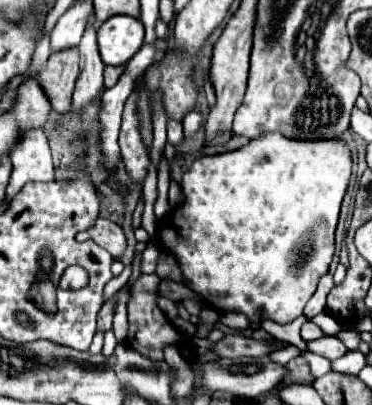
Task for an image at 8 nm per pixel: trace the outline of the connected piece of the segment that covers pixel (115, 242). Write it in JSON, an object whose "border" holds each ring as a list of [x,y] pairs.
{"border":[[[98,217],[96,223],[90,229],[86,229],[86,233],[78,235],[78,241],[84,241],[84,239],[92,239],[100,247],[104,247],[112,257],[120,257],[126,249],[126,237],[122,227],[110,219]]]}

